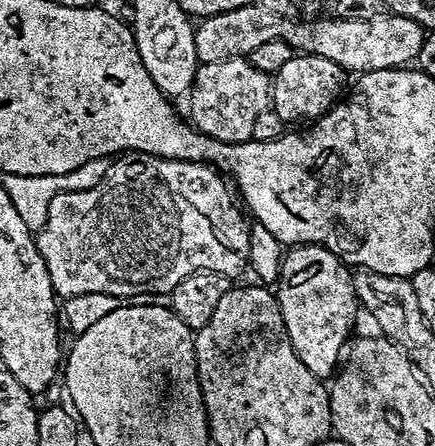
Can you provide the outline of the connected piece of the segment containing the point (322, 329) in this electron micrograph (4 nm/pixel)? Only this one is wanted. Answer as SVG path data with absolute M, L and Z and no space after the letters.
M296 245L288 248L283 254L277 282L281 319L285 323L289 343L293 343L293 351L297 351L297 359L301 359L301 363L305 363L305 367L309 367L309 371L313 371L313 375L320 379L330 378L336 372L341 361L341 354L348 344L347 336L355 325L355 312L360 312L361 309L359 302L355 299L351 275L352 270L344 265L340 257L333 255L333 251L320 245Z

